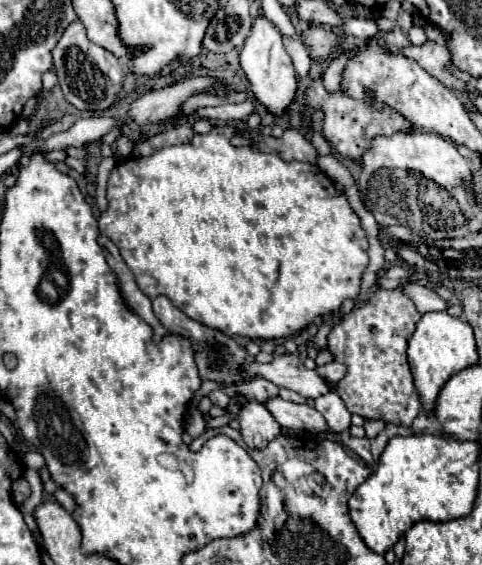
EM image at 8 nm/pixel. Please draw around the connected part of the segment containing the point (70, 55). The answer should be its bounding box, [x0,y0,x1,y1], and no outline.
[53,21,125,111]

